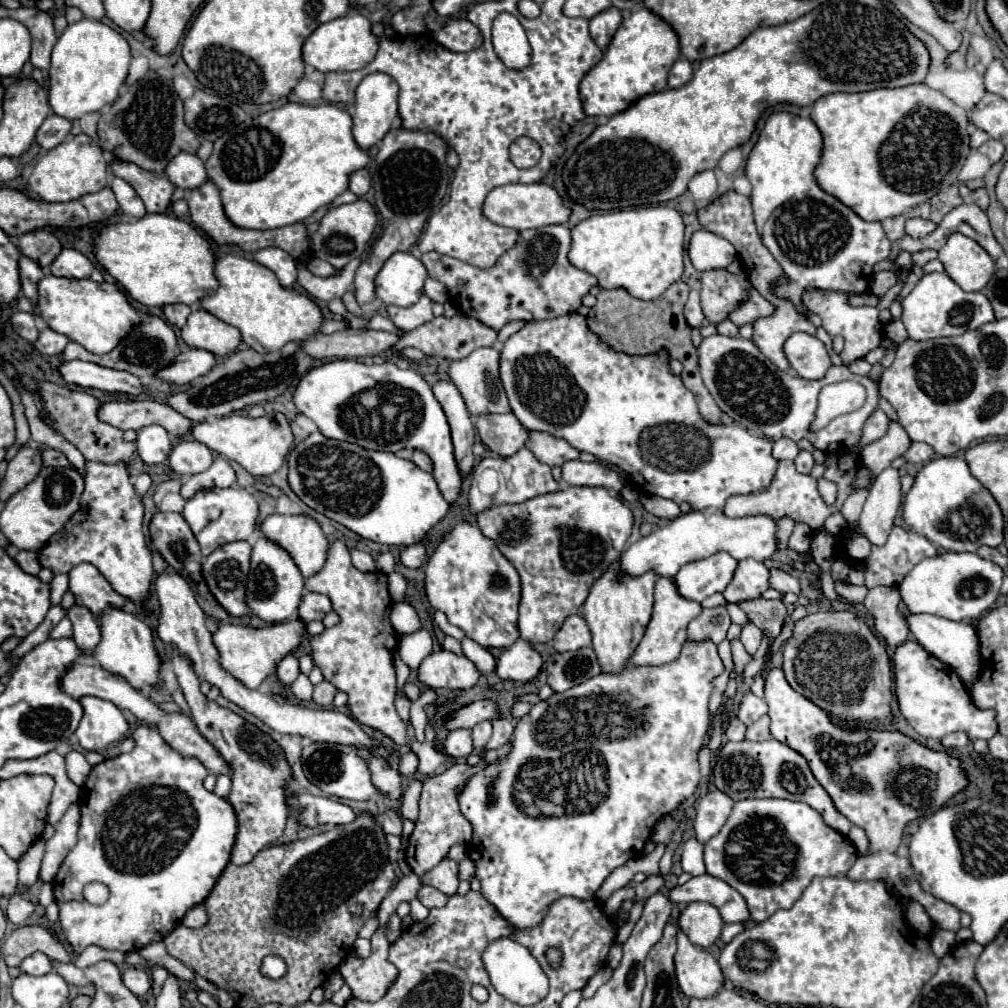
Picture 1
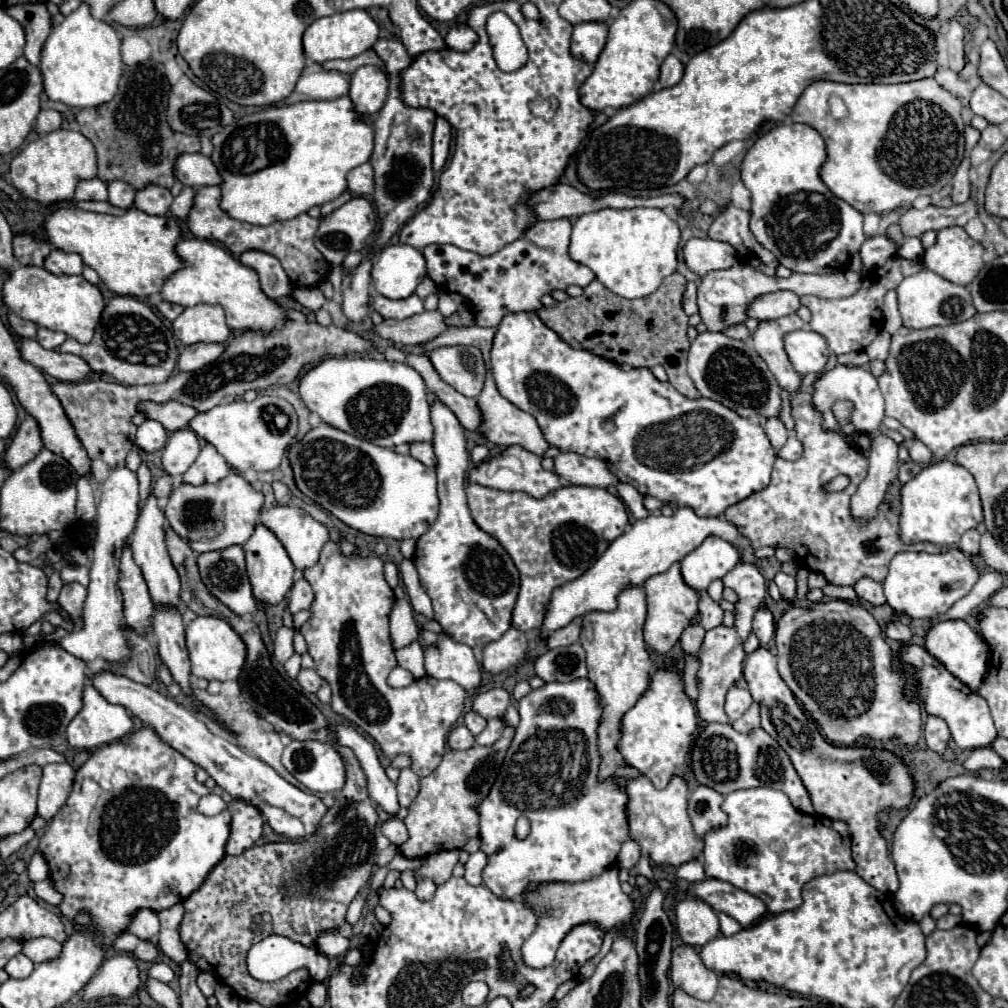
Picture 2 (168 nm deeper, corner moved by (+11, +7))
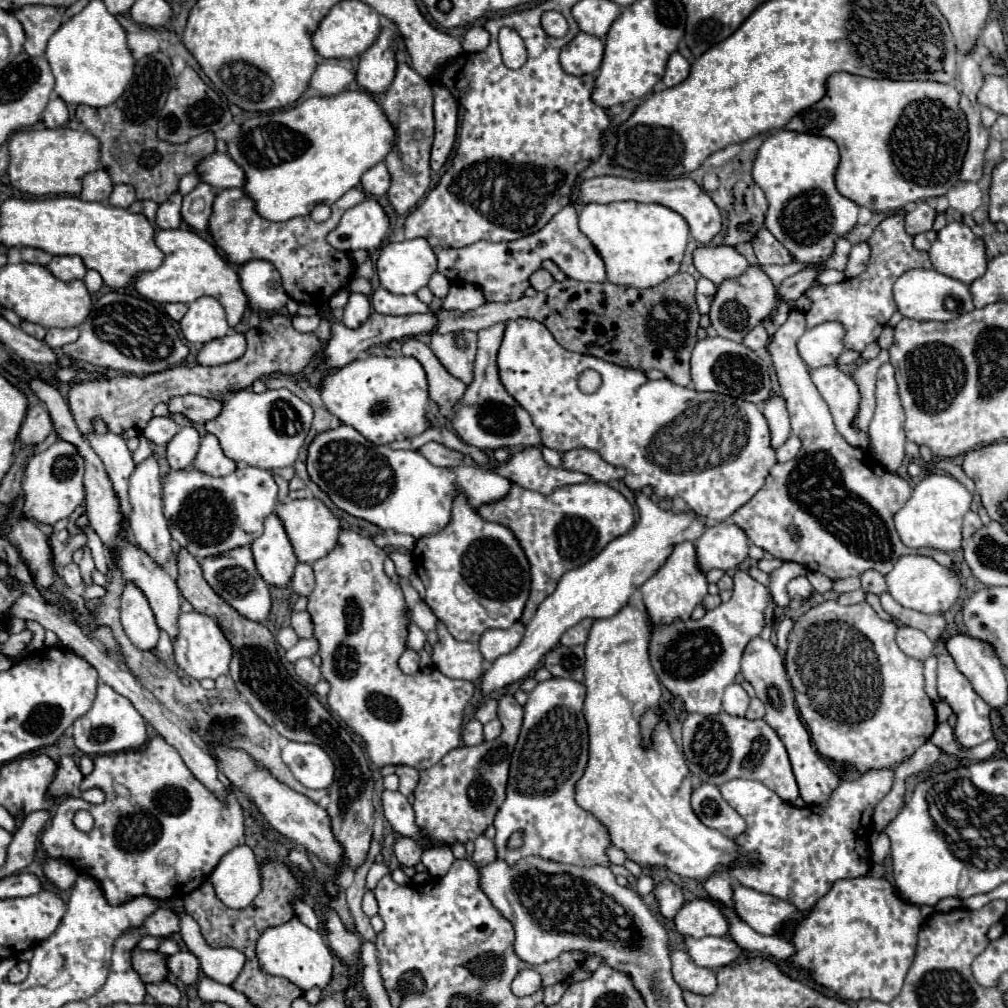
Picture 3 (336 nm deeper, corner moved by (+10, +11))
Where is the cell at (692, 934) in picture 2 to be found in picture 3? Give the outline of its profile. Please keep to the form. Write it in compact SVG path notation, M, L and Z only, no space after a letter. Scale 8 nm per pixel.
M702 898L686 902L674 918L674 926L682 936L692 938L724 936L728 932L728 922L720 908L714 902Z

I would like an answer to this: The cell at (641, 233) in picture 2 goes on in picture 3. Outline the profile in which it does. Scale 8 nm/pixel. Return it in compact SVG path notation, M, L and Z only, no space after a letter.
M586 204L578 216L578 224L580 232L592 242L594 250L604 260L608 282L632 288L652 288L674 276L688 244L686 220L662 204Z

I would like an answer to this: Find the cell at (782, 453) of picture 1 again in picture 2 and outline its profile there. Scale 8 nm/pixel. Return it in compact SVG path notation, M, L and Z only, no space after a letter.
M767 418L767 420L763 420L763 428L765 428L765 432L767 432L767 436L769 436L771 444L773 444L773 448L779 450L785 444L787 436L789 436L787 428L783 426L783 422L779 418Z

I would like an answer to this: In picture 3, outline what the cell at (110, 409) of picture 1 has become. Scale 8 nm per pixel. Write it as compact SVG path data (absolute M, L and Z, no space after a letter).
M176 396L176 398L170 398L166 404L170 414L182 414L190 422L198 422L198 424L204 424L216 418L222 408L222 402L210 400L204 396Z

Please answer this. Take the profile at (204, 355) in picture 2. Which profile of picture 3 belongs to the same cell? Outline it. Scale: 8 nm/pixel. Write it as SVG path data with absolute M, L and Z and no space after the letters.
M234 332L234 334L228 334L224 338L204 344L200 352L196 354L196 362L202 366L218 366L218 364L226 364L240 358L244 350L246 350L244 334Z

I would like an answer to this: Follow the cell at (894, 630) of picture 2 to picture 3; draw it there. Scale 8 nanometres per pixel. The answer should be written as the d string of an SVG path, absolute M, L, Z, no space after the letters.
M908 626L898 628L896 642L904 654L908 654L916 660L926 660L928 656L932 656L932 648L934 648L932 640L916 628L908 628Z

